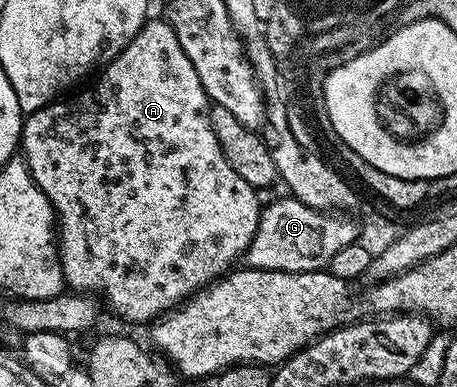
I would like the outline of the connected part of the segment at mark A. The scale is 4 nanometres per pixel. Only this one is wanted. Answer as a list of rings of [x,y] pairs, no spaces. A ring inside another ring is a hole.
[[[152,17],[145,21],[138,34],[124,46],[122,53],[105,63],[95,79],[96,84],[93,87],[88,87],[85,91],[77,90],[68,97],[73,99],[65,98],[63,101],[47,103],[45,107],[31,112],[25,118],[20,134],[22,158],[28,164],[38,189],[46,193],[52,206],[58,224],[58,250],[65,284],[73,292],[87,293],[101,300],[104,298],[112,306],[113,313],[128,323],[148,325],[191,299],[197,291],[203,291],[205,287],[227,275],[239,264],[236,263],[239,259],[241,262],[258,229],[262,202],[256,196],[259,195],[257,188],[246,185],[245,179],[238,177],[238,173],[234,173],[231,168],[230,161],[226,161],[226,153],[222,153],[222,145],[218,145],[218,137],[212,128],[210,100],[206,89],[198,72],[194,70],[194,65],[190,65],[190,57],[186,57],[182,45],[178,45],[178,35],[174,33],[174,29],[170,29],[167,19]]]

